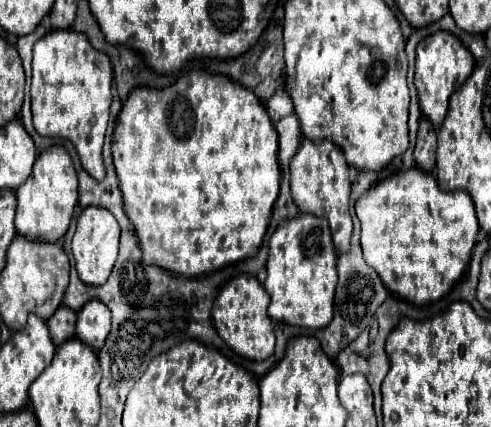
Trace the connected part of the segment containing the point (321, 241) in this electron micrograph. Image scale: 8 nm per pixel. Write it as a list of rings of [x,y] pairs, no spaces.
[[[299,214],[297,218],[281,222],[269,242],[265,280],[265,290],[269,294],[269,316],[291,326],[325,328],[333,318],[333,296],[337,286],[335,266],[337,252],[331,240],[329,222],[325,218]]]

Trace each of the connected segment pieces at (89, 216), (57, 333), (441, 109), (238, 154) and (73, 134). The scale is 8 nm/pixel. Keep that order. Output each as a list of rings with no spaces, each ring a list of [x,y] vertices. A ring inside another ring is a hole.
[[[85,208],[77,220],[77,230],[73,236],[73,258],[79,280],[89,286],[103,284],[115,266],[119,250],[119,224],[111,212],[103,208]]]
[[[59,306],[57,312],[47,320],[53,344],[59,346],[65,340],[71,340],[75,336],[75,322],[77,322],[77,312],[67,308],[67,306]]]
[[[435,32],[419,42],[415,62],[415,88],[419,96],[419,108],[435,128],[441,126],[449,110],[449,96],[469,78],[469,72],[473,72],[473,64],[473,54],[449,32]]]
[[[195,70],[195,72],[191,72],[191,78],[181,78],[179,82],[175,82],[163,90],[145,88],[145,86],[135,88],[129,94],[127,102],[123,104],[123,110],[117,118],[111,150],[113,150],[113,164],[115,164],[115,170],[119,176],[119,188],[123,192],[125,212],[127,212],[131,224],[135,226],[145,264],[153,264],[153,266],[159,266],[167,272],[181,274],[187,278],[197,278],[197,276],[209,274],[213,270],[219,270],[227,264],[233,264],[233,262],[245,260],[245,258],[253,258],[259,252],[263,236],[265,236],[269,220],[271,220],[273,204],[279,196],[279,164],[277,164],[275,126],[269,120],[269,114],[267,114],[265,106],[261,104],[261,100],[249,88],[233,82],[227,76],[207,74],[203,70]]]
[[[53,30],[51,34],[43,36],[33,48],[33,78],[31,78],[31,116],[37,134],[41,136],[59,136],[73,142],[79,152],[83,168],[95,178],[105,178],[103,166],[103,140],[109,122],[109,106],[111,106],[111,84],[113,84],[113,70],[109,56],[97,52],[85,34],[73,30]]]

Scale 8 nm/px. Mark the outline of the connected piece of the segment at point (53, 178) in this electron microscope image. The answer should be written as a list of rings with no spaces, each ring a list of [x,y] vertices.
[[[53,146],[39,154],[33,174],[17,188],[17,202],[15,226],[21,236],[45,242],[59,242],[65,236],[77,206],[77,174],[63,146]]]

